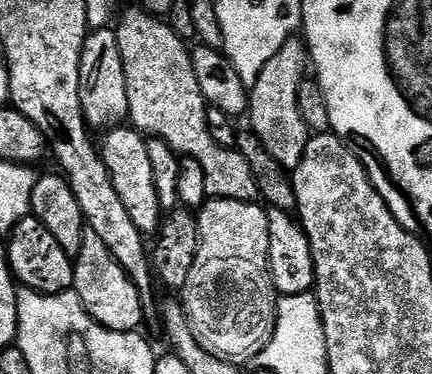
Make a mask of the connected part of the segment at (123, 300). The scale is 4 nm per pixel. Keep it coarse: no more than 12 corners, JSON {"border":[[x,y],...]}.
{"border":[[84,234],[73,291],[113,332],[143,327],[141,295],[99,236]]}

